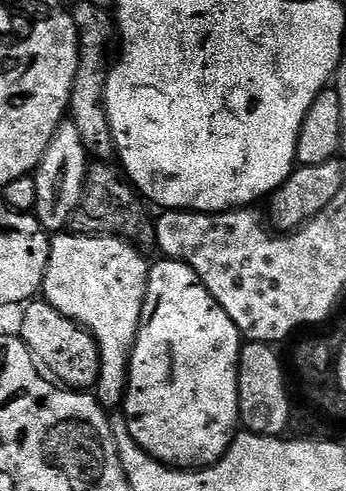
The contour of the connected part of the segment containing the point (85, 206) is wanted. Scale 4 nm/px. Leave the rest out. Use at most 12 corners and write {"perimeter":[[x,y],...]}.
{"perimeter":[[107,161],[87,164],[70,230],[154,248],[155,219]]}

